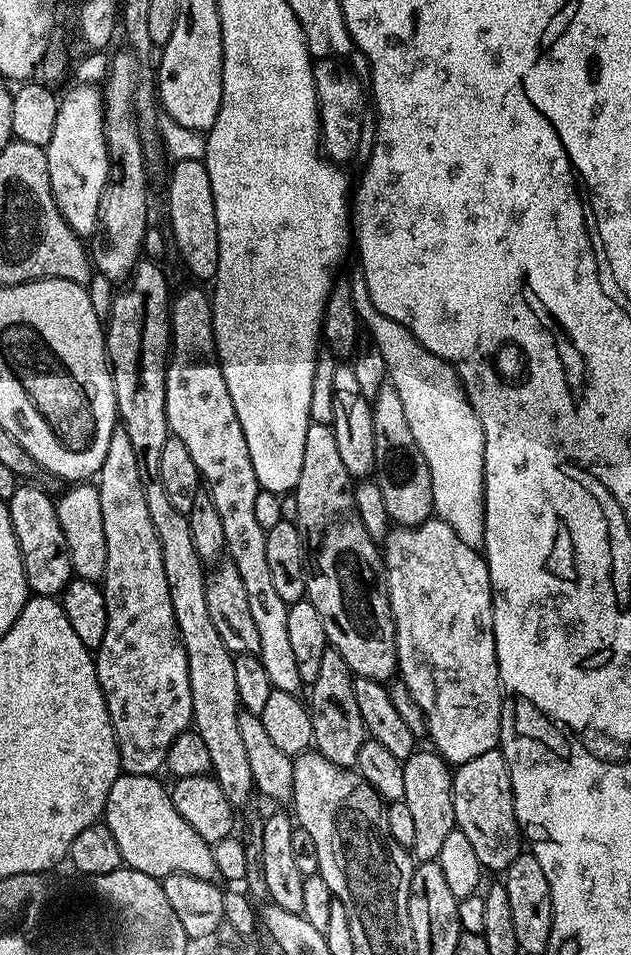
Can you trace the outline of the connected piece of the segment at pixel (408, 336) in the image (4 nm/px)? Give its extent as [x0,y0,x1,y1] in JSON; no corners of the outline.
[350,274,486,549]

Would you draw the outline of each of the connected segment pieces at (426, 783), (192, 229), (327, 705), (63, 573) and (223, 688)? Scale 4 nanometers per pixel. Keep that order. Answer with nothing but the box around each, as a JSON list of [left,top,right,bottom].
[[402,750,457,861],[168,160,218,282],[310,646,366,768],[6,482,74,597],[160,512,254,806]]

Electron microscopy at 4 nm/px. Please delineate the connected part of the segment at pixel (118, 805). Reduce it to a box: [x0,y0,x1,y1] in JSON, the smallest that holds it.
[102,774,218,881]

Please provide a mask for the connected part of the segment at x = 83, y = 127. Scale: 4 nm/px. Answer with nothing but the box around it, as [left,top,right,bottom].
[48,83,108,236]

